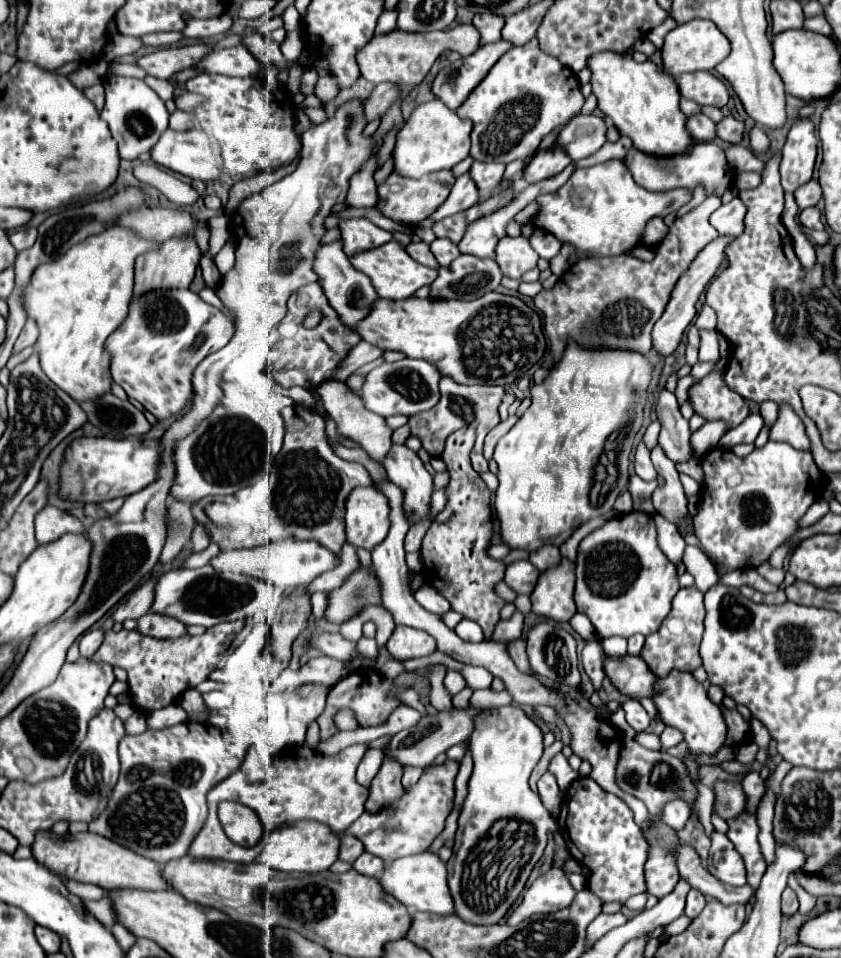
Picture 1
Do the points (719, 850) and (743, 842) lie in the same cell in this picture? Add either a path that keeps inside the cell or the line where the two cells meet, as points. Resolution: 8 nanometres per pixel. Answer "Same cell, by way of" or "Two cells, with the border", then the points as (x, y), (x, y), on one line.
Two cells, with the border (726, 834), (728, 839), (734, 844), (734, 849), (744, 860), (747, 871), (747, 884)

